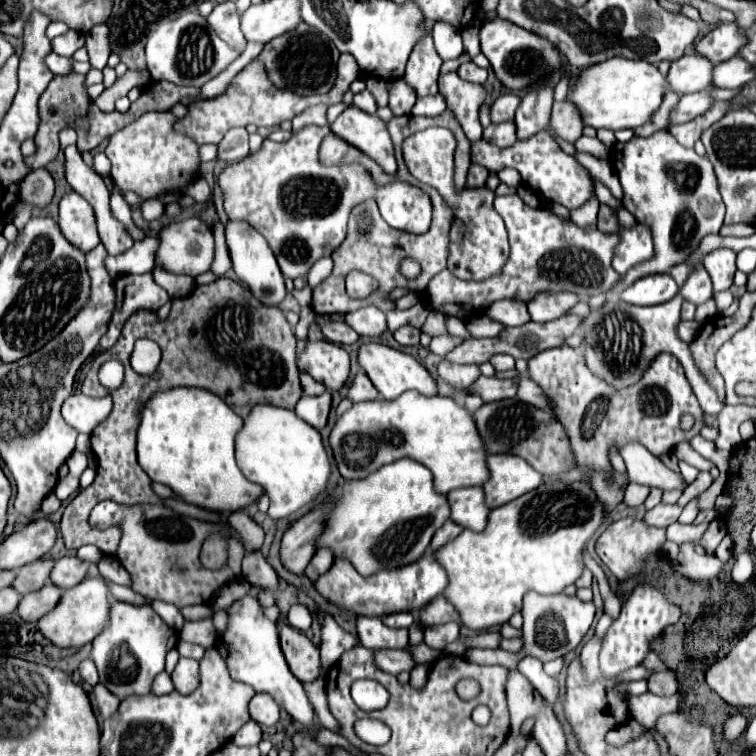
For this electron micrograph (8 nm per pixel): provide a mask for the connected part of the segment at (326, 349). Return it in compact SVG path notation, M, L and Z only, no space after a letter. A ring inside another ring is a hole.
M308 341L306 351L300 355L298 367L322 383L326 391L334 393L346 385L350 359L340 345L328 341Z

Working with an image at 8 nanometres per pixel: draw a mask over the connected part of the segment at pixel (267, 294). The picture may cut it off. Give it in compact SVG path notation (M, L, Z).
M228 221L226 243L228 243L232 263L234 263L234 273L238 275L238 279L248 285L248 289L252 291L252 295L256 295L260 303L264 303L266 307L270 305L278 307L286 297L286 287L284 287L284 277L276 263L276 257L272 255L272 249L264 241L264 237L258 231L254 231L248 223Z

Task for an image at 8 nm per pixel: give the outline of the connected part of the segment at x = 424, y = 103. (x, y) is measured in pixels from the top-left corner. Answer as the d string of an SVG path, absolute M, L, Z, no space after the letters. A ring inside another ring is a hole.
M436 95L436 97L424 97L424 99L418 99L416 105L412 107L412 115L422 115L422 117L438 117L442 115L446 109L446 103L444 103L444 97L442 95Z

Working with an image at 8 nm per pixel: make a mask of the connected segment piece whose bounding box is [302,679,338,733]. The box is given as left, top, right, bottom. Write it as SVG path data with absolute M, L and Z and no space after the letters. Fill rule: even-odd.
M318 679L316 683L302 683L302 685L304 685L304 691L306 691L306 695L308 695L310 705L314 707L314 713L316 713L318 721L320 721L324 727L328 727L328 729L332 729L332 731L336 733L336 731L338 731L338 723L336 723L336 719L330 715L328 705L326 705L324 679Z

